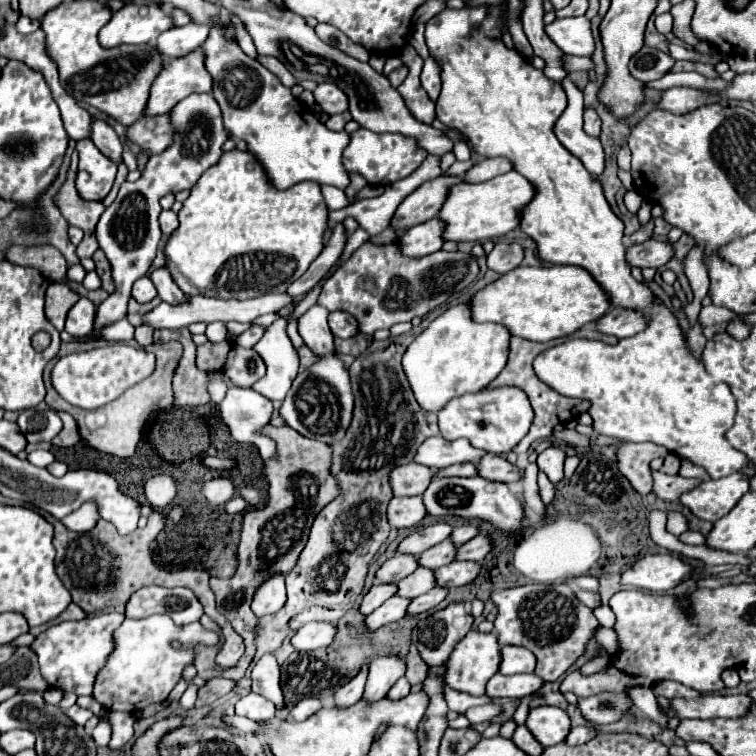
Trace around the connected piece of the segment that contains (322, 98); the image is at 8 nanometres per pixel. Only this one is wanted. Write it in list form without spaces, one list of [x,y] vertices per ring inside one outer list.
[[[318,84],[312,94],[316,104],[330,116],[348,110],[348,96],[336,84]]]

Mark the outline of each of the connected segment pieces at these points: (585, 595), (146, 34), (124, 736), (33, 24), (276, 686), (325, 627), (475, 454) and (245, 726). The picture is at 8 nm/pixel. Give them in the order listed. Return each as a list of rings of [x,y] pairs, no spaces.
[[[581,590],[576,593],[576,597],[579,602],[582,602],[582,604],[590,607],[591,609],[595,609],[602,603],[600,595],[592,591]]]
[[[128,2],[122,10],[114,12],[112,20],[100,30],[98,40],[104,48],[146,44],[170,28],[174,28],[174,20],[162,6]]]
[[[110,712],[110,724],[112,724],[112,740],[110,740],[110,748],[122,748],[132,736],[132,724],[134,724],[134,716],[126,714],[126,712]]]
[[[20,16],[20,20],[18,20],[18,32],[30,34],[30,32],[34,32],[38,28],[40,28],[40,20],[32,20],[28,16]]]
[[[264,654],[252,668],[252,692],[272,700],[278,710],[286,708],[280,688],[280,666],[272,654]]]
[[[308,622],[306,626],[302,626],[296,636],[292,638],[292,644],[296,650],[302,652],[310,652],[310,650],[318,650],[318,648],[326,648],[332,644],[336,636],[336,626],[330,622]]]
[[[434,436],[428,438],[416,454],[416,462],[430,466],[430,468],[448,468],[456,462],[472,462],[482,458],[486,452],[482,452],[480,448],[474,448],[468,440],[446,440],[442,436]]]
[[[234,715],[233,717],[224,717],[224,722],[228,726],[234,726],[237,730],[241,732],[254,732],[259,728],[259,724],[246,717],[239,717]]]

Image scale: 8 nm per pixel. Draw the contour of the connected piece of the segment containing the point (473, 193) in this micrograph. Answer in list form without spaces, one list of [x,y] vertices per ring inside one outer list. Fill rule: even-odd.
[[[506,172],[478,184],[458,184],[450,190],[448,200],[440,210],[440,218],[446,222],[444,240],[454,242],[478,242],[486,238],[504,236],[520,226],[522,208],[534,198],[534,186],[518,172]]]

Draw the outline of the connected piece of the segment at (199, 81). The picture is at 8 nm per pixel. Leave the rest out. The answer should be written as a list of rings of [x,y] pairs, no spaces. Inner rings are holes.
[[[202,48],[174,60],[164,60],[164,70],[154,80],[146,114],[168,114],[178,100],[194,92],[210,92],[212,80],[204,66]]]

